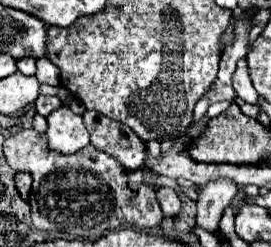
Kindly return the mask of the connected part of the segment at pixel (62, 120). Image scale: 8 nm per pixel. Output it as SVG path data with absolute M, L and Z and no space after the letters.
M61 105L59 111L53 111L47 117L47 123L47 139L53 151L69 155L89 145L89 131L85 129L83 117L69 111L69 107Z

